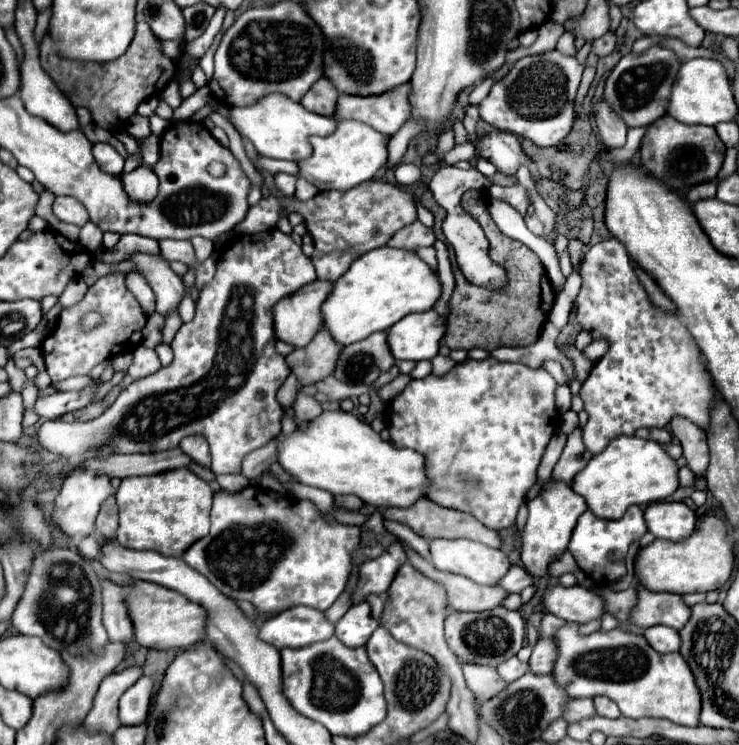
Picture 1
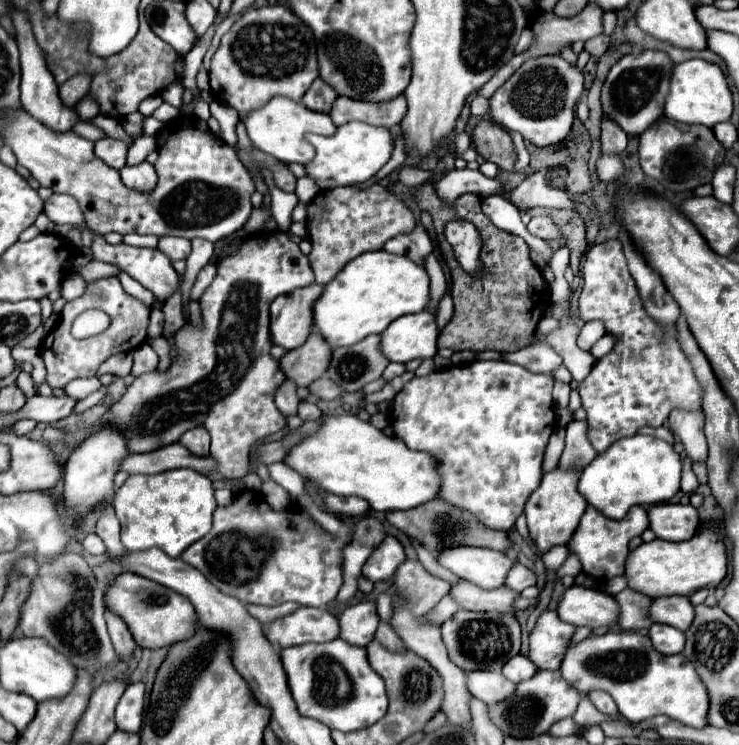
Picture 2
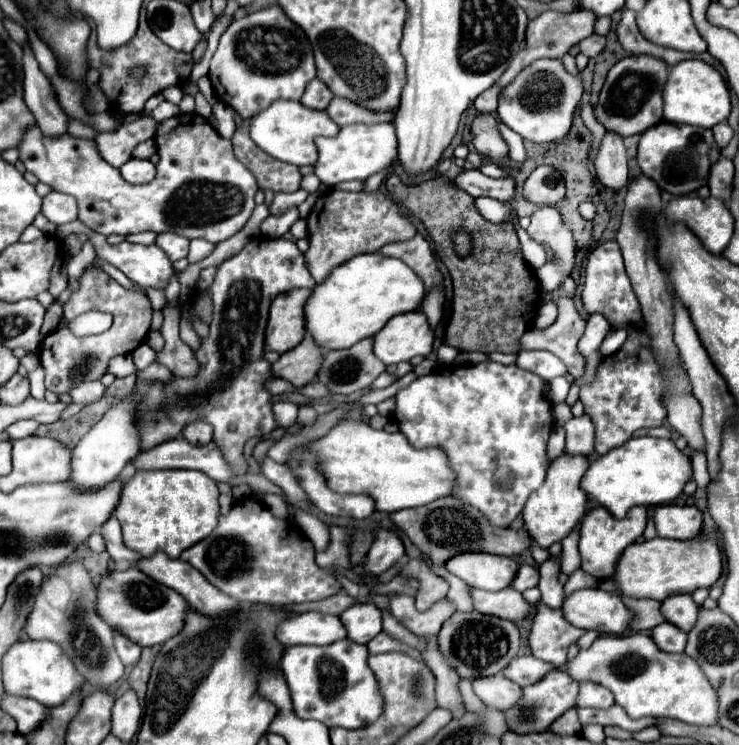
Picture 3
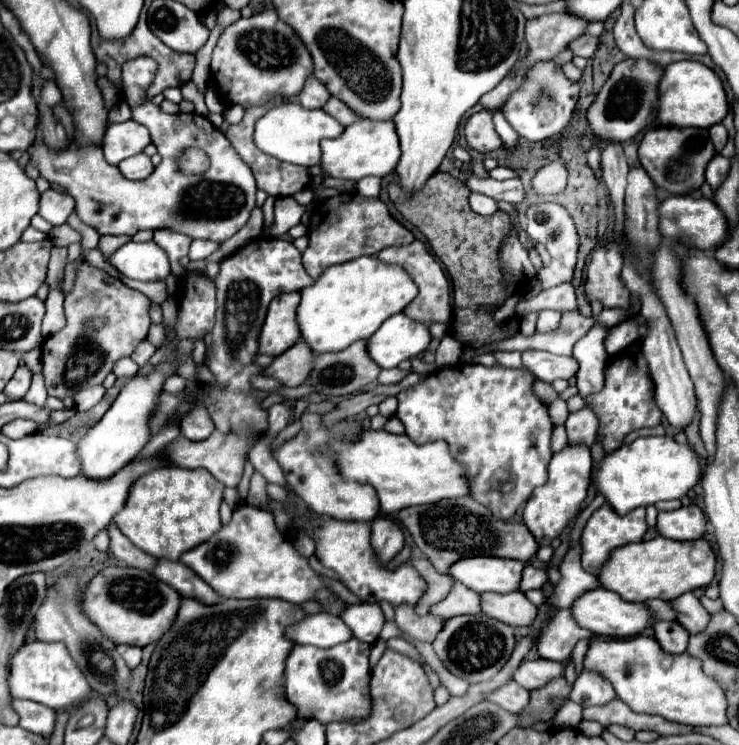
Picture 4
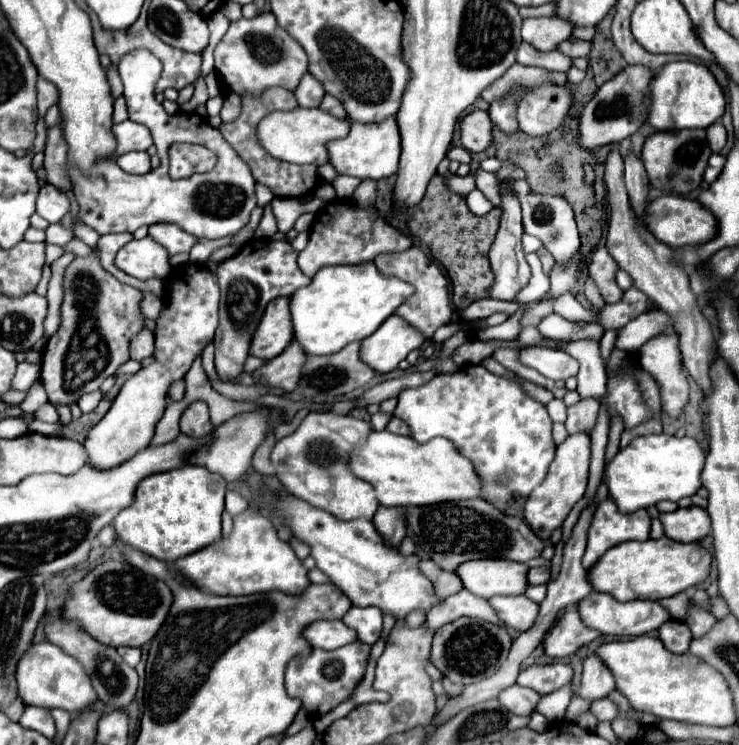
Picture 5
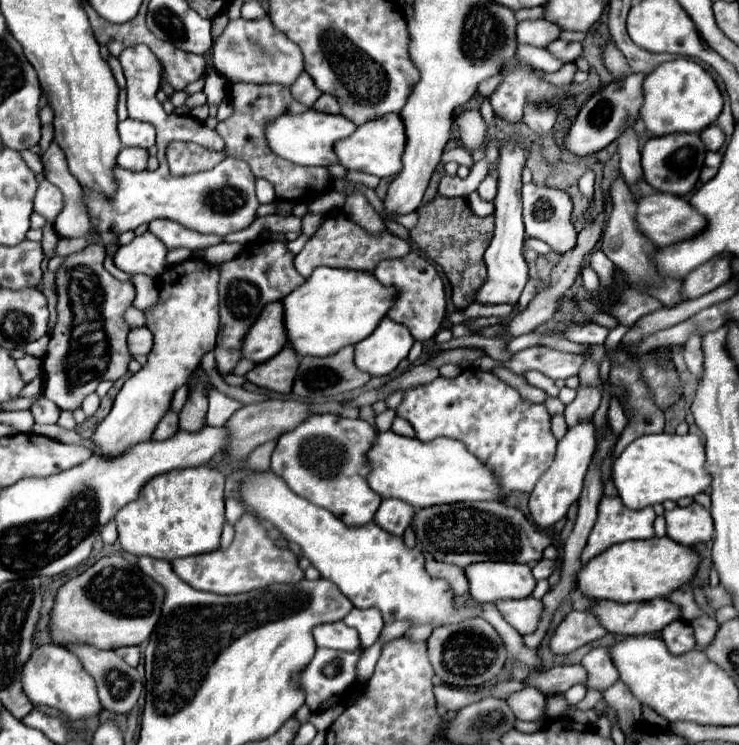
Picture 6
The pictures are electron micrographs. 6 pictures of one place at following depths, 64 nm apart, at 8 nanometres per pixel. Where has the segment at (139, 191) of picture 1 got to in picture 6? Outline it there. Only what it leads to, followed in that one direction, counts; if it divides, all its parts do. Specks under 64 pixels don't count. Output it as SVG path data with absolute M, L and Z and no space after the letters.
M122 148L116 162L120 168L132 170L132 172L142 172L142 170L146 170L146 164L148 164L148 152L140 150L140 148Z

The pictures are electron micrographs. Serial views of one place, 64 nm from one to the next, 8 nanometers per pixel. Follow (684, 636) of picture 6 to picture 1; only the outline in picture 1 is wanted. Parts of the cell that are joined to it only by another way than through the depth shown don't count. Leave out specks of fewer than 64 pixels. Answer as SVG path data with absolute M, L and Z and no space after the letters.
M652 626L652 628L644 630L644 638L660 654L678 652L678 646L680 646L678 632L672 630L672 628L668 628L668 626Z

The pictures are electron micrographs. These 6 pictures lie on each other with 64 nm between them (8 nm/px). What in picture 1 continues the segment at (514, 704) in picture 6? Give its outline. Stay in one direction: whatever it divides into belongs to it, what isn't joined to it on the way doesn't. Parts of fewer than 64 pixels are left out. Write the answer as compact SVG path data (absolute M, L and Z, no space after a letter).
M460 662L460 664L462 664L466 684L478 700L488 700L492 698L492 694L498 694L500 690L504 690L506 682L498 678L492 666L478 666L472 662Z

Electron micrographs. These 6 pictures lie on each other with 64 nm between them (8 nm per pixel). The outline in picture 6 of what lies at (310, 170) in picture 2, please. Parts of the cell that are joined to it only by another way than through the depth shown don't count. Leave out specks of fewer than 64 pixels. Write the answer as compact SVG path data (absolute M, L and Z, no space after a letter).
M386 114L384 118L376 118L376 122L366 122L354 130L352 136L334 144L334 154L338 156L338 164L346 170L360 170L378 178L396 176L400 172L400 158L406 146L404 124L398 114Z

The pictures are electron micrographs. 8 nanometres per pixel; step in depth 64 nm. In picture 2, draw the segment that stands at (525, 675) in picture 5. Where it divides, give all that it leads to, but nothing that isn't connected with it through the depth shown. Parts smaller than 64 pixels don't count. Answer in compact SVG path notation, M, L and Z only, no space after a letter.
M518 654L516 658L510 658L510 660L502 666L502 674L504 674L510 682L514 682L514 684L518 684L518 682L522 682L522 680L528 680L534 672L538 672L536 666L530 662L530 658L526 658L526 656L522 656L522 654Z

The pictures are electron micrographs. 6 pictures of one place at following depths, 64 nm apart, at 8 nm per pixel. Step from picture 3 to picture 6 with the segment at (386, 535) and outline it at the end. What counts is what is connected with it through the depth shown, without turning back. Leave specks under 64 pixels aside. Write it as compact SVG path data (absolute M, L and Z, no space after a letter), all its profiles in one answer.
M384 500L374 516L374 522L390 532L392 536L404 536L404 530L412 522L414 508L408 506L406 502L396 502L396 500Z

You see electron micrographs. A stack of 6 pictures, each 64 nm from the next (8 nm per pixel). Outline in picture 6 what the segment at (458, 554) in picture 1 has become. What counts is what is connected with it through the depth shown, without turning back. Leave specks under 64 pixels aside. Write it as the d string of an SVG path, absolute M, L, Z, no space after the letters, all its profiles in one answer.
M478 562L464 568L470 594L478 602L504 598L526 598L536 586L528 564L516 562Z

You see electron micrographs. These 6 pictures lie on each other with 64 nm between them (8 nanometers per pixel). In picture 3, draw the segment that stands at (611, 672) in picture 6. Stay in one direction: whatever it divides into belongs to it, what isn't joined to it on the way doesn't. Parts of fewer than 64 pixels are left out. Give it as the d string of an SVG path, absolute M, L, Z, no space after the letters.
M582 682L580 684L580 694L578 694L578 706L590 706L590 708L610 708L614 704L612 692L604 690L604 686L596 686L596 684L588 684Z

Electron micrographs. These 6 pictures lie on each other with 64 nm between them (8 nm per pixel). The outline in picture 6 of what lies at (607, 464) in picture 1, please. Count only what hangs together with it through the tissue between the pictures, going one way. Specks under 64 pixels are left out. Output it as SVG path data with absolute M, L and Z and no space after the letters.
M648 434L636 438L612 464L612 482L618 490L622 504L630 510L660 504L664 500L678 500L684 496L696 496L710 486L710 478L704 470L704 446L696 434Z

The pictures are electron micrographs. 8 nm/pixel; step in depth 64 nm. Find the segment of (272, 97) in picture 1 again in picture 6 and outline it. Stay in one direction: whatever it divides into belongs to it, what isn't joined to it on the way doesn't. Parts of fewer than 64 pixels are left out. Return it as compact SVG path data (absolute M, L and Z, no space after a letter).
M306 110L302 114L282 114L276 116L266 126L266 140L270 150L294 164L300 166L330 166L336 164L336 156L332 154L332 144L336 140L348 138L356 130L354 122L344 118L342 114L324 114L318 110Z

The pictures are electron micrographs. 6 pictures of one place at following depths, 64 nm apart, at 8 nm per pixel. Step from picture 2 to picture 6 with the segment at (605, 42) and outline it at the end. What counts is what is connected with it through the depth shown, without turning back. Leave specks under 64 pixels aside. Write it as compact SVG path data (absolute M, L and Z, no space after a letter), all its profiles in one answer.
M556 40L552 42L552 46L548 46L548 50L564 60L564 62L574 62L576 58L580 58L582 54L582 42L566 42L566 40Z

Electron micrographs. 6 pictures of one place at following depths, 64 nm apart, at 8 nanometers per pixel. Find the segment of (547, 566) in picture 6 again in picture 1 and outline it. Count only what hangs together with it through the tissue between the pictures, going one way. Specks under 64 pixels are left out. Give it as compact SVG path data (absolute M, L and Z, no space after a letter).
M512 566L508 574L496 582L496 586L508 590L508 592L522 592L526 586L532 584L532 576L522 568L522 566Z

